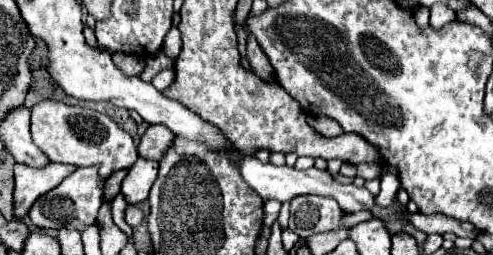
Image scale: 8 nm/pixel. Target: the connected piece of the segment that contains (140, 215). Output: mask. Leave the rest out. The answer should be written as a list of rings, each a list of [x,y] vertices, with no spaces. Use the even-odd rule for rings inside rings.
[[[128,205],[124,219],[126,219],[126,223],[128,223],[130,227],[136,227],[136,225],[142,223],[142,219],[144,219],[144,211],[142,211],[140,207],[136,207],[136,205]]]

